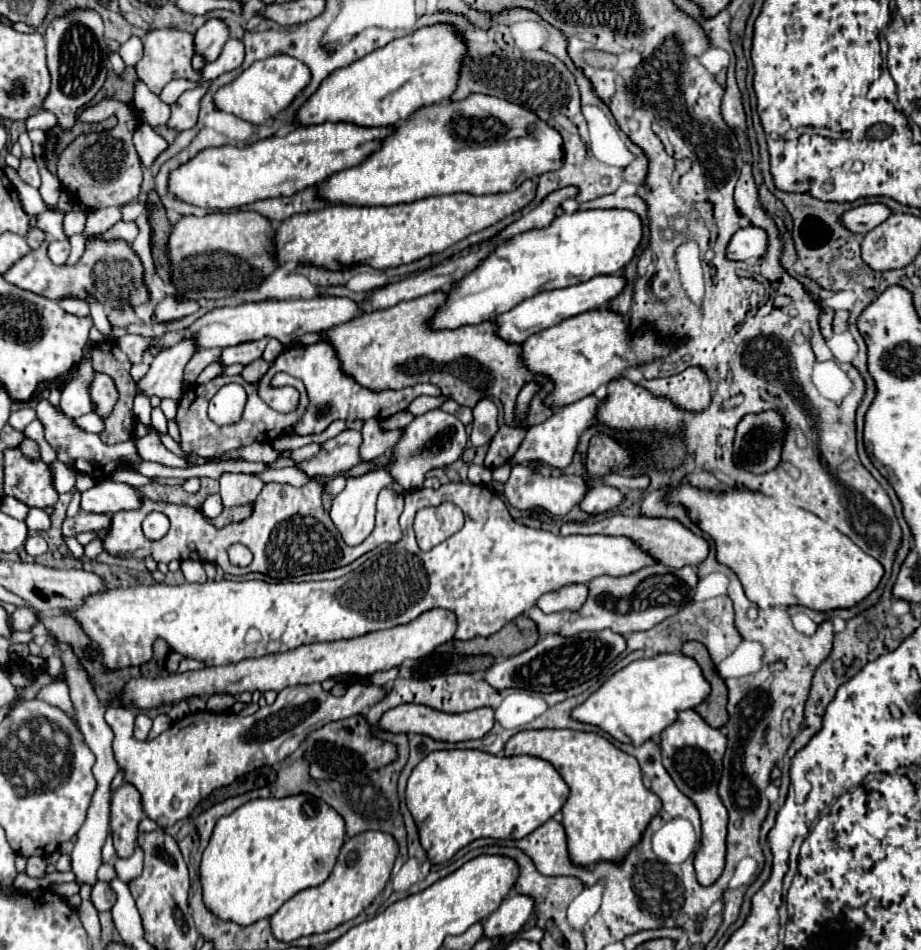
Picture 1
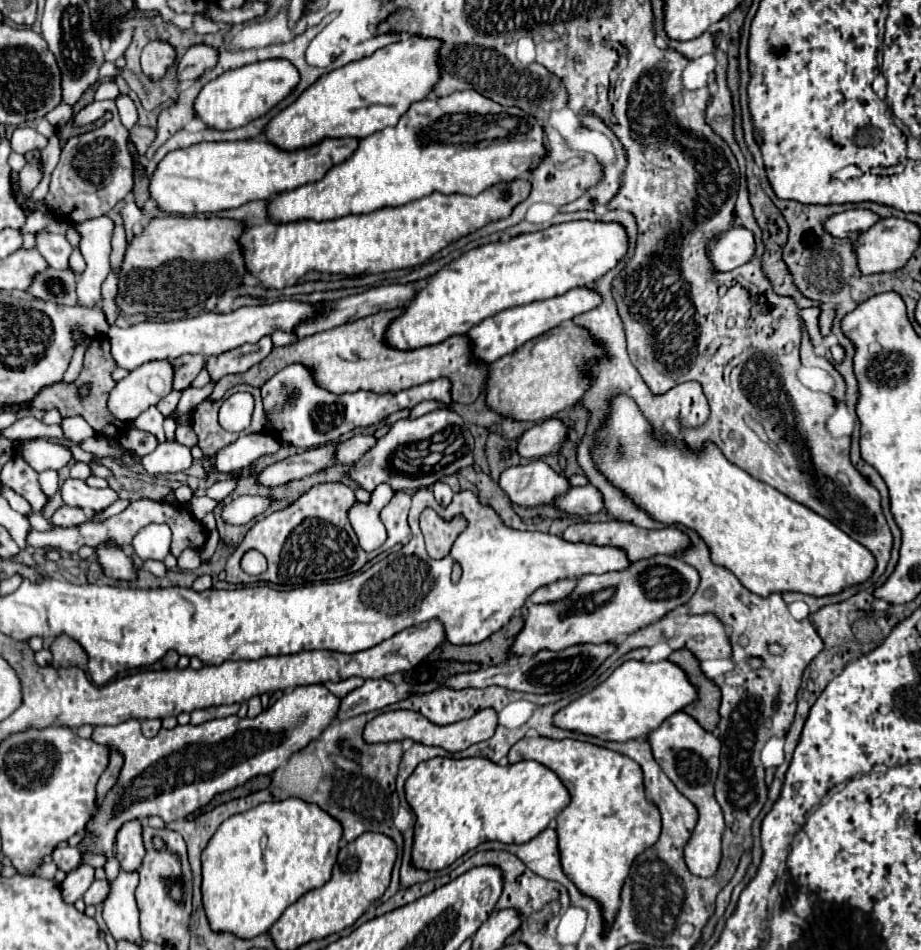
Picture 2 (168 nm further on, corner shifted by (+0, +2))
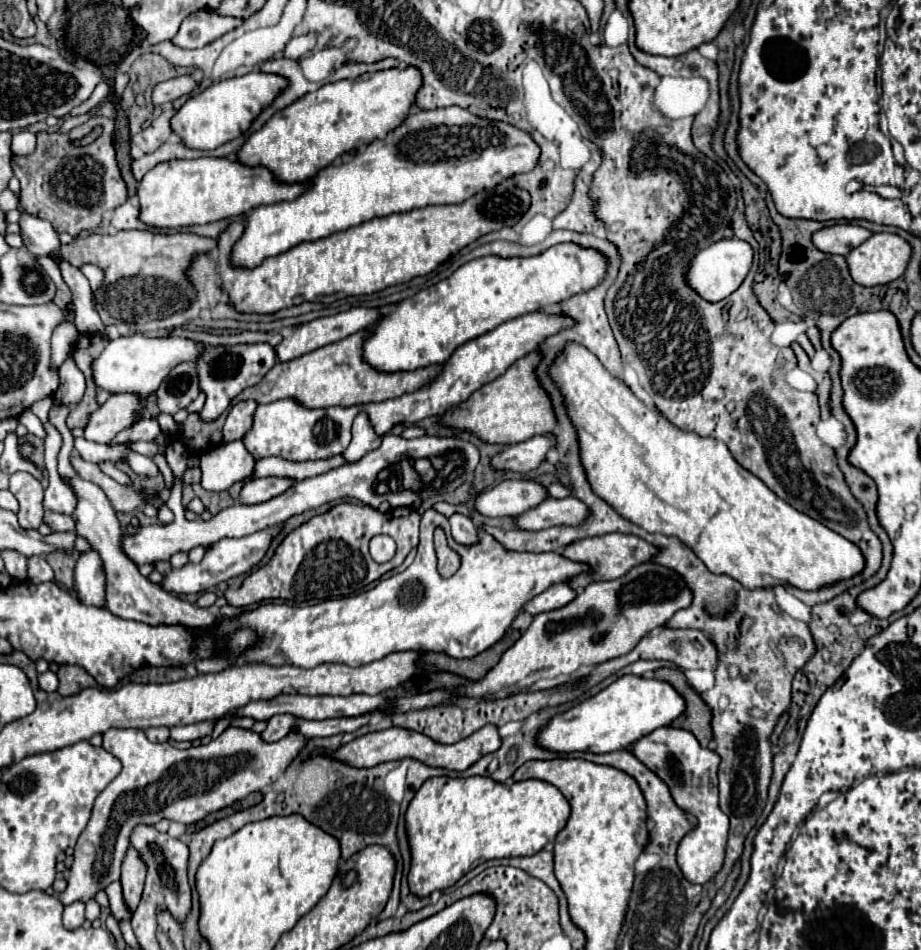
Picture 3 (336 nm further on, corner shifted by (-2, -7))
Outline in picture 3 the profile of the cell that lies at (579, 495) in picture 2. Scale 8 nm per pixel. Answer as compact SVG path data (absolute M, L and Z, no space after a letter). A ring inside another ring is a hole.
M575 496L563 500L547 498L537 508L521 514L517 526L523 530L543 530L551 526L579 526L589 518L589 508Z

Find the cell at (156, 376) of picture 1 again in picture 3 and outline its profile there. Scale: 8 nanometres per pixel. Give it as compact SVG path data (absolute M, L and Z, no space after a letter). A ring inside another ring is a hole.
M135 392L113 394L109 398L109 406L101 406L99 410L95 410L95 414L91 414L91 420L85 428L85 438L99 444L107 444L115 438L117 432L131 426L137 420L137 414L147 414L149 408L153 410L155 404L157 394L147 396L145 406L143 398Z

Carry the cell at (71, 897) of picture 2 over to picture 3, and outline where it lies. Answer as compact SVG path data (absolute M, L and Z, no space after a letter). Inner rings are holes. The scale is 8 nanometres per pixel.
M77 900L77 902L69 904L69 906L65 906L63 924L67 928L79 928L83 922L85 922L85 902Z

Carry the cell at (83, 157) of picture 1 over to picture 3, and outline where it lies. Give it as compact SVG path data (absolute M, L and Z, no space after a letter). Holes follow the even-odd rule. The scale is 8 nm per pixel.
M93 116L85 124L73 128L69 134L59 134L59 132L39 132L37 134L37 148L31 156L13 156L13 172L21 182L21 206L47 222L53 224L53 228L61 232L69 232L71 236L81 236L87 232L93 232L101 220L103 214L109 210L115 210L127 200L127 186L123 182L117 158L115 158L115 144L113 144L113 130L115 122L105 116ZM95 126L103 126L103 134L89 146L75 148L71 146L71 140L83 138L87 132L91 132Z

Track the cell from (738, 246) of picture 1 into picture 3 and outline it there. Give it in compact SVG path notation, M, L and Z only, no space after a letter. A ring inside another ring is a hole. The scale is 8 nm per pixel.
M725 238L725 240L711 244L709 248L701 250L693 258L691 270L687 272L687 282L691 282L691 288L697 290L705 300L717 302L717 300L727 298L731 292L735 292L741 286L741 282L745 280L745 276L751 268L751 262L753 262L751 244L747 244L745 240L739 240L739 238Z

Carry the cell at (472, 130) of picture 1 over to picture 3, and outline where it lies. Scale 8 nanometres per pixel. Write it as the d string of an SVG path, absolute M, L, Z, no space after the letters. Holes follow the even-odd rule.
M459 106L419 110L383 140L371 142L351 162L319 170L311 178L311 188L299 198L257 206L247 216L245 234L235 244L231 262L253 268L263 258L277 256L299 242L319 240L373 218L429 204L461 204L515 174L531 172L539 154L531 134L511 124L479 118Z

